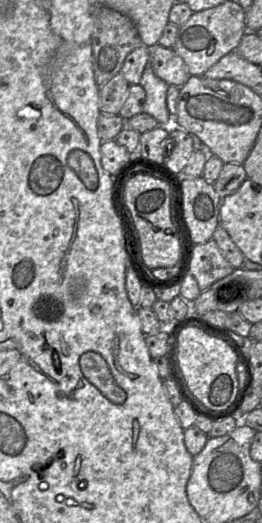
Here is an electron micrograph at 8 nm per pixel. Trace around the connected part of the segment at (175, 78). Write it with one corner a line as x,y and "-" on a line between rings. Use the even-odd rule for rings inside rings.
156,44
149,49
148,64
157,77
168,85
181,87
189,78
190,74
184,60
172,49

